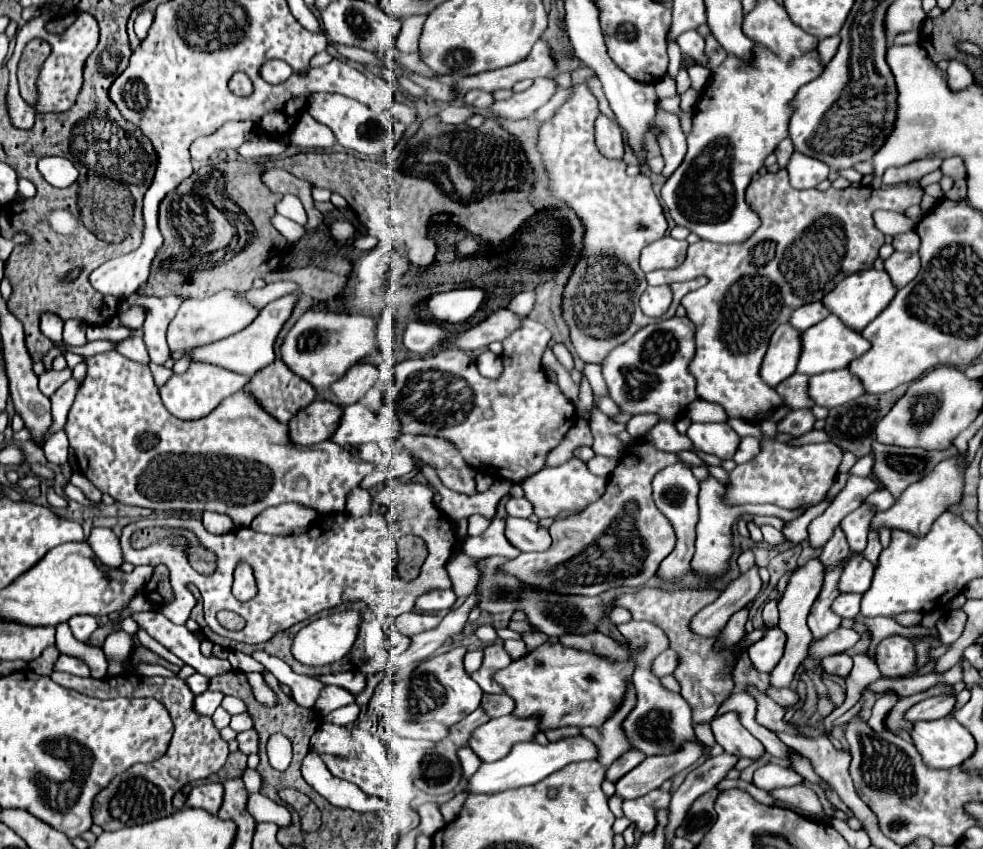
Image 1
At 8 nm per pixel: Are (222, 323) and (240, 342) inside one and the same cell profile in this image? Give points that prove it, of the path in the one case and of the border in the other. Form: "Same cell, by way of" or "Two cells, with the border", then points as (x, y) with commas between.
Two cells, with the border (188, 353), (205, 345), (215, 343), (215, 341), (226, 339), (235, 333), (240, 333), (259, 316), (260, 308)

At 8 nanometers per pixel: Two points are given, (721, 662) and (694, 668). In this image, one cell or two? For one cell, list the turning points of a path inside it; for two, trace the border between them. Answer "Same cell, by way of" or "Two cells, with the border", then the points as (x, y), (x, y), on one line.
Same cell, by way of (708, 670)

